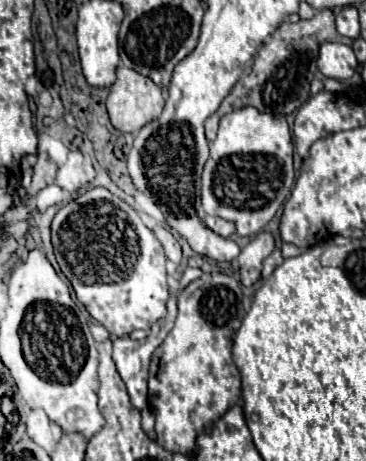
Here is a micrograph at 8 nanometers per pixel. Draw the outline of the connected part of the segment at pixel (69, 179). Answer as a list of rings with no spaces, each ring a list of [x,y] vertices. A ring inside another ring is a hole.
[[[72,151],[68,155],[68,161],[58,169],[56,185],[68,193],[76,193],[84,185],[88,185],[92,179],[94,179],[92,163],[88,163],[80,151]]]

